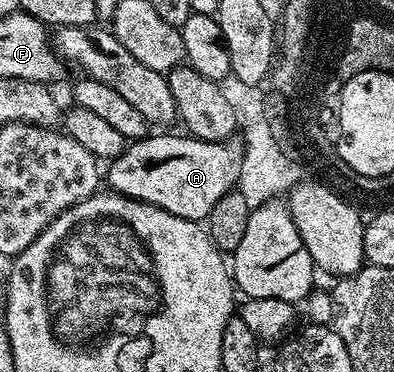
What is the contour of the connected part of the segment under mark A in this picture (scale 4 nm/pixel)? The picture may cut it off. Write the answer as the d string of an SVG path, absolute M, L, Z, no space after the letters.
M148 134L141 140L130 141L123 153L106 165L106 187L122 196L169 210L169 214L177 214L177 218L206 221L209 210L236 187L243 145L235 138L204 144L183 136Z

